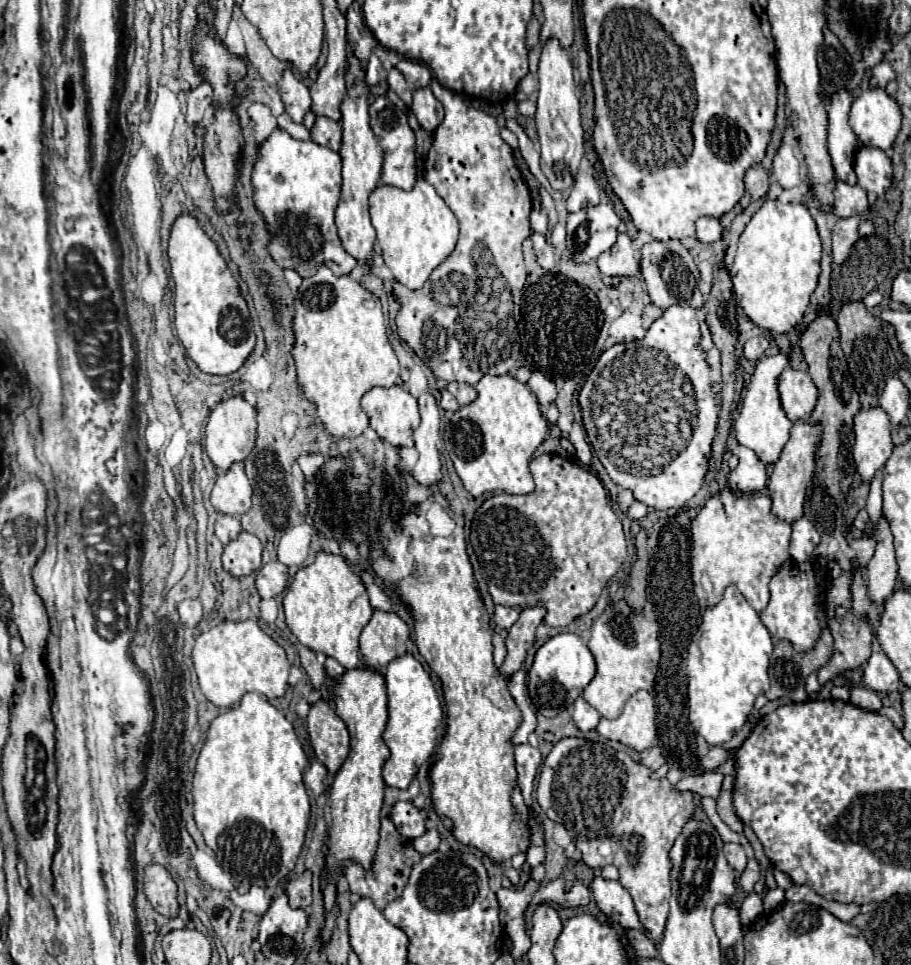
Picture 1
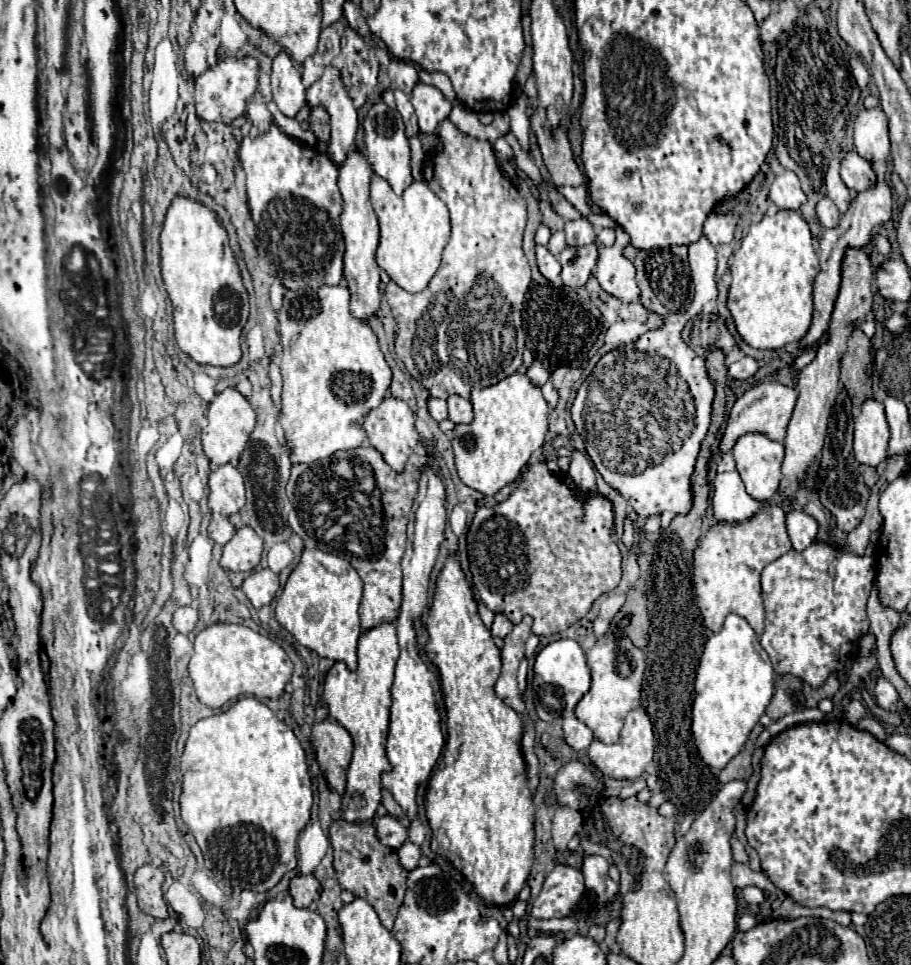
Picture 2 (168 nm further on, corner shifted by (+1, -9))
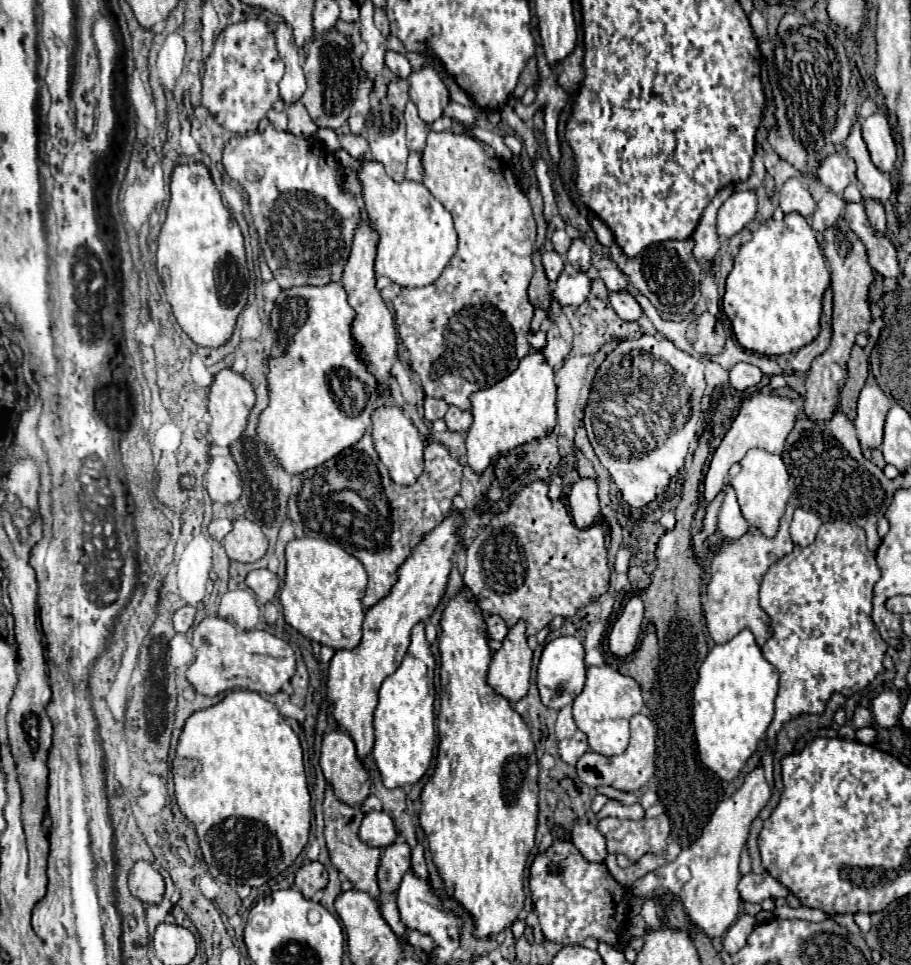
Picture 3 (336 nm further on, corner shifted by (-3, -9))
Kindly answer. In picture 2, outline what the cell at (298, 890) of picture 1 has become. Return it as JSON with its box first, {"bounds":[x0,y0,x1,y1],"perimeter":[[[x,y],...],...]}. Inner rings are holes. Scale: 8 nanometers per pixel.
{"bounds":[290,875,320,907],"perimeter":[[[300,875],[290,881],[290,895],[296,907],[312,907],[320,897],[320,883],[314,875]]]}

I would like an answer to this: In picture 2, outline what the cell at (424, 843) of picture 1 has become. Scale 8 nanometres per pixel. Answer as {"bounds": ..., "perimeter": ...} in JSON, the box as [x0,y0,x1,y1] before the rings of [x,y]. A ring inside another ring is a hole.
{"bounds":[398,841,422,871],"perimeter":[[[406,841],[406,843],[398,849],[398,857],[400,857],[400,865],[410,871],[410,869],[416,869],[416,867],[418,867],[418,861],[420,861],[422,853],[420,853],[420,847],[418,847],[418,845]]]}

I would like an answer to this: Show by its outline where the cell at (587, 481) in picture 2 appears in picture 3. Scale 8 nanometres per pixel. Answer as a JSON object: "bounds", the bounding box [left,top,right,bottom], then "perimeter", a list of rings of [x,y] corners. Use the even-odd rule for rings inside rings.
{"bounds":[568,477,600,529],"perimeter":[[[580,477],[568,495],[570,513],[576,523],[576,527],[586,529],[600,517],[600,505],[598,505],[598,481]]]}

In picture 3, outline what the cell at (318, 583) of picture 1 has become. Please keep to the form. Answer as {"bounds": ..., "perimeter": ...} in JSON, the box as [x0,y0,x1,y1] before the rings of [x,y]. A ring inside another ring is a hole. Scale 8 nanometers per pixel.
{"bounds":[280,539,368,649],"perimeter":[[[294,539],[286,545],[286,581],[280,591],[280,605],[284,611],[284,619],[296,631],[300,631],[306,639],[316,641],[320,645],[332,649],[356,649],[362,639],[362,621],[364,621],[364,607],[360,599],[364,597],[364,587],[368,585],[368,575],[362,563],[346,553],[342,547],[328,543],[324,539]]]}

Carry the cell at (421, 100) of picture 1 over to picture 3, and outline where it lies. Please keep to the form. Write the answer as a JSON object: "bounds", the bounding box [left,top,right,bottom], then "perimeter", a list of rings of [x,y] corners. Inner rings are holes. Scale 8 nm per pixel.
{"bounds":[408,67,450,123],"perimeter":[[[426,67],[422,71],[414,71],[408,77],[408,85],[410,85],[410,99],[414,101],[414,105],[418,107],[420,119],[424,123],[434,123],[436,119],[442,117],[446,105],[450,103],[450,95],[446,85],[442,83],[440,75],[436,73],[436,69]]]}

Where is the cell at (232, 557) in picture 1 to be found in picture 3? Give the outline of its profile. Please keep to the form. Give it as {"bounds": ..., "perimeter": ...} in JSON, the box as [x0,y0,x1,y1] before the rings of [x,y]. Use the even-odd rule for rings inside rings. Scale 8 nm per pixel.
{"bounds":[222,519,268,563],"perimeter":[[[248,519],[234,521],[234,529],[224,537],[222,545],[232,561],[254,563],[264,557],[268,549],[268,539],[262,533],[260,525]]]}

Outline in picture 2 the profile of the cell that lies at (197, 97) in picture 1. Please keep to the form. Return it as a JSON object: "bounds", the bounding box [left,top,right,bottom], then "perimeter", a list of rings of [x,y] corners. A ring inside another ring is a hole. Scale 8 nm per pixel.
{"bounds":[196,57,260,123],"perimeter":[[[220,57],[216,65],[212,65],[206,73],[200,73],[196,77],[196,113],[198,117],[206,121],[222,121],[232,123],[236,117],[244,115],[248,101],[258,89],[258,75],[260,75],[260,63],[254,57]]]}

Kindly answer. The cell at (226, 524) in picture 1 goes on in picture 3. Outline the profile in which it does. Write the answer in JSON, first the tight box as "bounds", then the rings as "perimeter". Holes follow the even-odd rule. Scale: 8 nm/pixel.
{"bounds":[208,519,232,541],"perimeter":[[[212,519],[212,523],[208,525],[208,533],[218,541],[222,541],[230,531],[232,531],[232,521],[228,519]]]}

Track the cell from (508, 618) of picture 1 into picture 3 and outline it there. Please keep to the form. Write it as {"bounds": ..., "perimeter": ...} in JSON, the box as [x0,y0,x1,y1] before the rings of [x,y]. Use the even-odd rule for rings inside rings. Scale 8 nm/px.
{"bounds":[486,615,510,641],"perimeter":[[[490,615],[486,619],[486,623],[488,623],[490,639],[500,639],[502,641],[508,635],[508,631],[510,631],[510,627],[504,623],[504,619],[500,619],[500,615]]]}

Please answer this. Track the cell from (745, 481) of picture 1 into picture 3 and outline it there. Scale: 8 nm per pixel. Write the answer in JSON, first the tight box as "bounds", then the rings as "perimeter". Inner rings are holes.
{"bounds":[718,483,750,539],"perimeter":[[[730,483],[722,487],[722,493],[724,493],[724,501],[722,501],[722,507],[718,509],[718,531],[726,539],[738,539],[750,529],[750,525],[740,511],[736,491],[732,491]]]}

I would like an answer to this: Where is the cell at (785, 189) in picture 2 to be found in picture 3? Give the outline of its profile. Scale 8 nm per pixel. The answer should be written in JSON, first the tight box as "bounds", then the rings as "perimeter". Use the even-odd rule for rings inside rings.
{"bounds":[780,177,816,217],"perimeter":[[[792,177],[784,183],[784,187],[780,191],[780,207],[784,213],[796,211],[802,217],[808,217],[814,211],[816,203],[814,203],[812,195],[808,193],[808,189],[802,185],[802,181]]]}

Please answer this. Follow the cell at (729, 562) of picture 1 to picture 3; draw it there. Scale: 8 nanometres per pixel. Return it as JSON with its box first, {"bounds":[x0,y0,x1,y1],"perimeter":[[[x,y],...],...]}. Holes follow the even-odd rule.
{"bounds":[704,505,794,647],"perimeter":[[[786,505],[784,517],[780,519],[780,529],[772,539],[760,535],[758,529],[752,529],[738,541],[724,541],[720,549],[714,553],[710,563],[710,581],[706,585],[704,615],[708,621],[710,637],[716,643],[726,643],[744,627],[748,627],[754,633],[756,643],[760,647],[770,637],[770,617],[758,603],[758,589],[760,589],[764,571],[768,571],[772,563],[782,559],[786,553],[792,553],[794,549],[790,533],[788,533],[792,511],[794,511],[794,505]]]}

